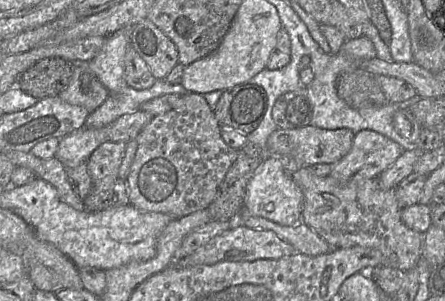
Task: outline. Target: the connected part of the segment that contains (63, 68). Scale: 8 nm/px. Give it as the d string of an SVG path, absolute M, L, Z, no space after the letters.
M61 57L44 58L20 74L16 86L38 100L59 95L70 83L74 62Z

